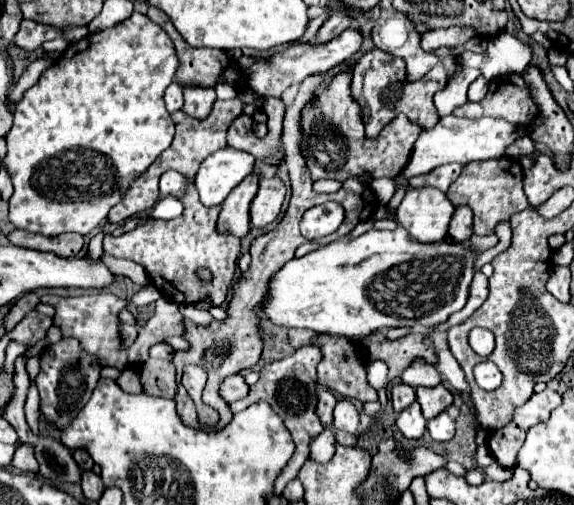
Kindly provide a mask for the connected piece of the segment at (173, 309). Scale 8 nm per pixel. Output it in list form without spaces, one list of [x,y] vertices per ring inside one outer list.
[[[159,298],[155,304],[155,314],[143,326],[137,326],[135,316],[129,310],[121,312],[121,322],[137,328],[137,340],[129,348],[129,362],[135,364],[135,368],[141,368],[147,362],[153,344],[165,342],[171,336],[185,338],[185,318],[179,312],[179,304],[169,298]]]

